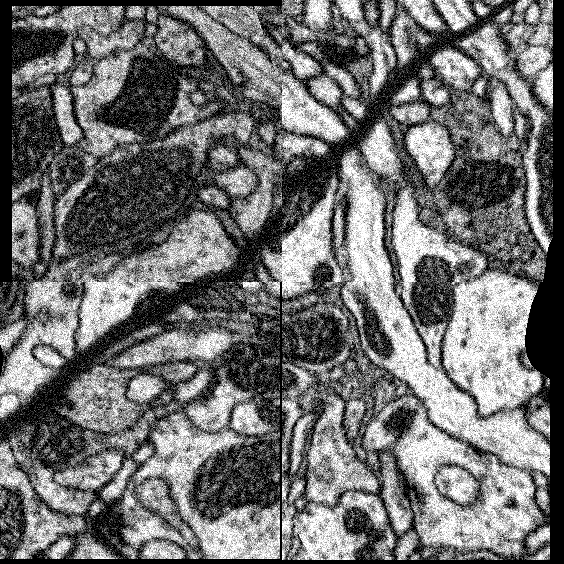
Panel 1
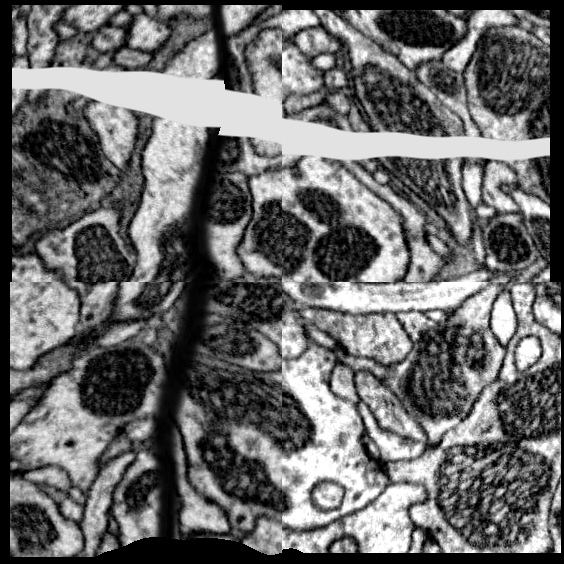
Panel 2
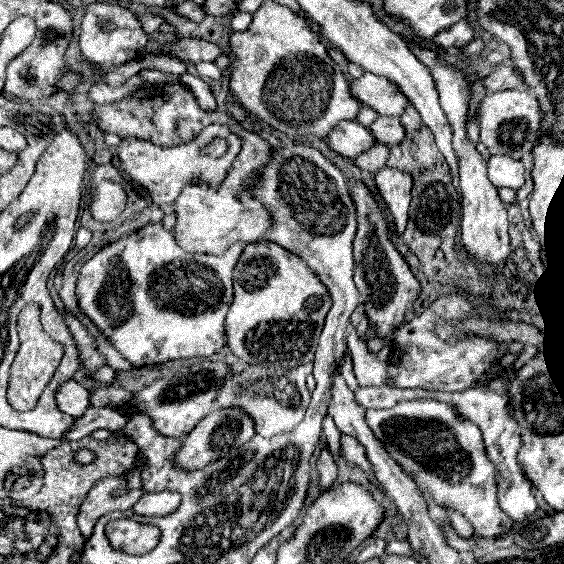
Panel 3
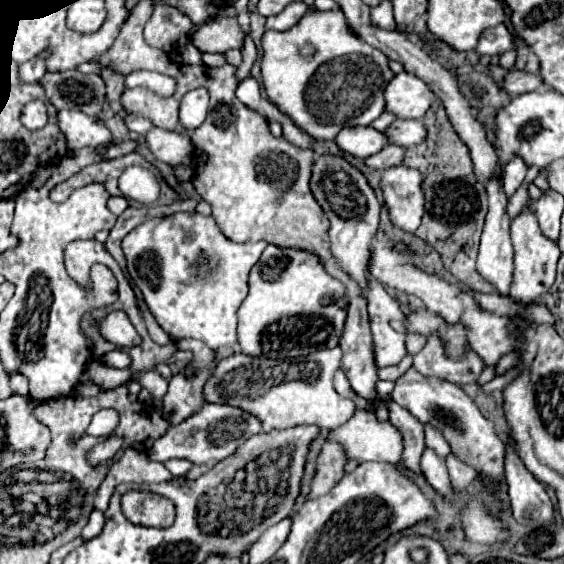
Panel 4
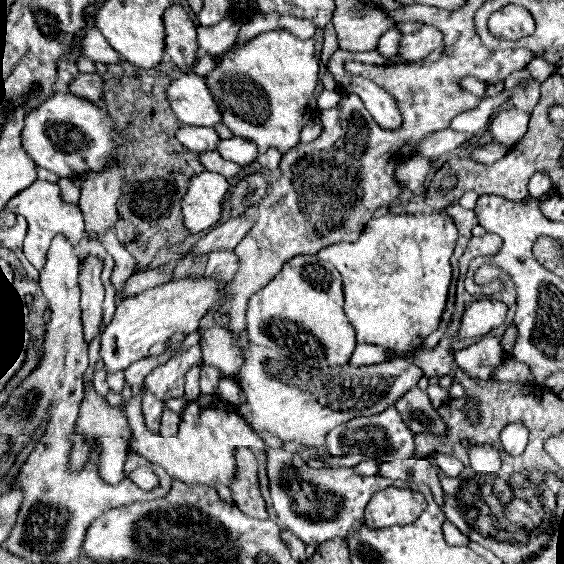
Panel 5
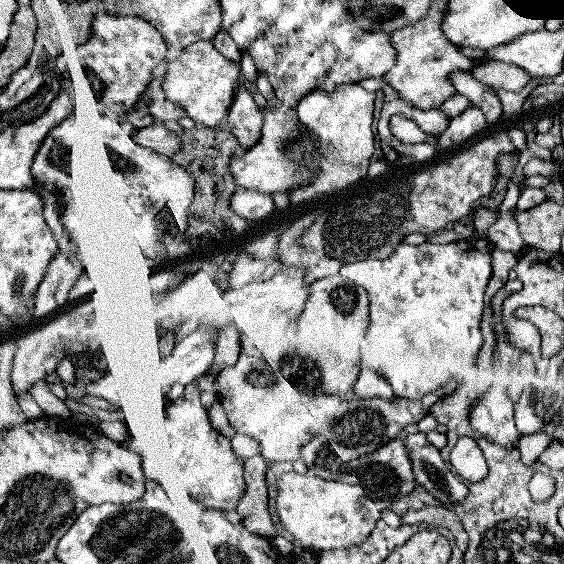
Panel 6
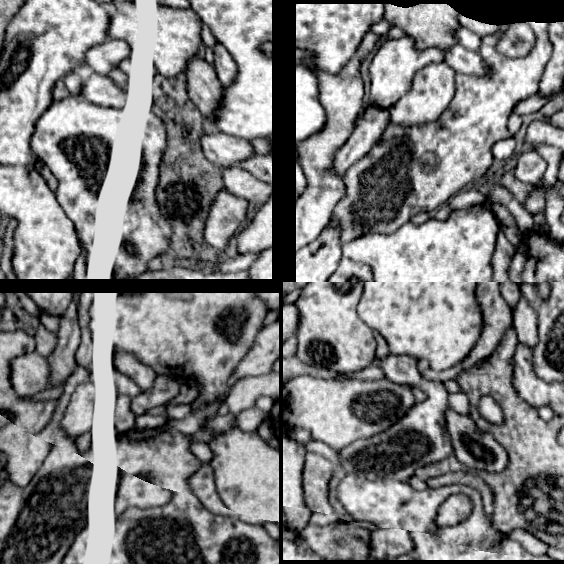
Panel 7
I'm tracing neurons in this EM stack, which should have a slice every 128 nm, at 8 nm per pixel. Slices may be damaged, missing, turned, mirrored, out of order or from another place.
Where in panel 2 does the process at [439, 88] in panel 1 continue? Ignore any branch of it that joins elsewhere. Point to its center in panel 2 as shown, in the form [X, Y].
[106, 40]

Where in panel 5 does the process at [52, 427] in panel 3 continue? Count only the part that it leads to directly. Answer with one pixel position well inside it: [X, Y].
[555, 328]

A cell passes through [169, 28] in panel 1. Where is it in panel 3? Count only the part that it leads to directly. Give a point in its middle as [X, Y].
[111, 38]

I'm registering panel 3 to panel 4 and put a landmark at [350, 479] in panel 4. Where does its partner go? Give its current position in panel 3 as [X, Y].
[324, 500]

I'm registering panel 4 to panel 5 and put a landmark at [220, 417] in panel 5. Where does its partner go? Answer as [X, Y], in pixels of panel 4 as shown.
[359, 418]

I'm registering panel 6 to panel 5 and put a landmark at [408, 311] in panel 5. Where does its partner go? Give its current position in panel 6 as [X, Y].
[425, 345]

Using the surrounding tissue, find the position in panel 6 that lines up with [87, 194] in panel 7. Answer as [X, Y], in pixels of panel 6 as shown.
[134, 208]

